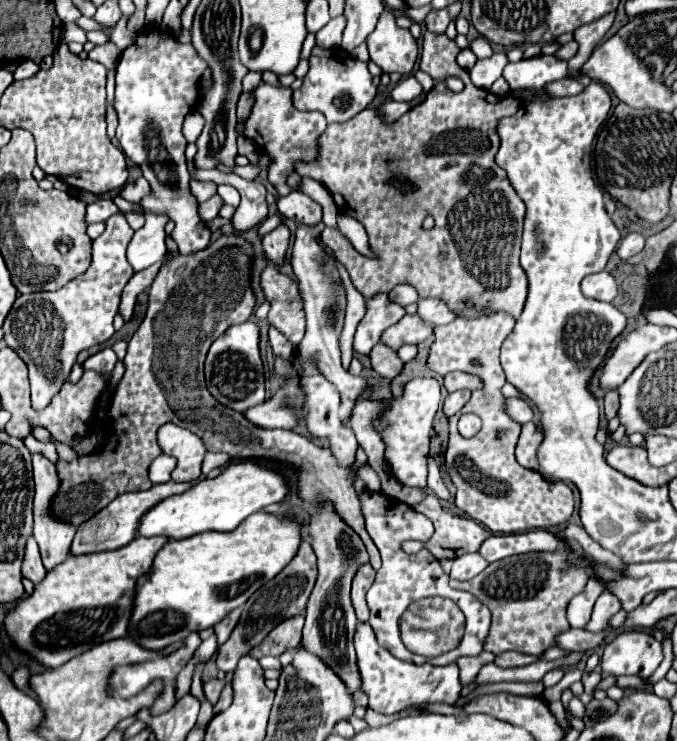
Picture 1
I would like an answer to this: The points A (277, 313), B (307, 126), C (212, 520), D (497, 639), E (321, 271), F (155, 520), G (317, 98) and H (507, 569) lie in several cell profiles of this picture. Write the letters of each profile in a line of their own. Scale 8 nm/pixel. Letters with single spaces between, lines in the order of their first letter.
A
B
C F
D H
E
G

